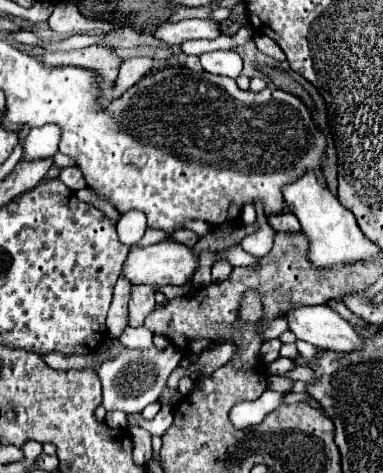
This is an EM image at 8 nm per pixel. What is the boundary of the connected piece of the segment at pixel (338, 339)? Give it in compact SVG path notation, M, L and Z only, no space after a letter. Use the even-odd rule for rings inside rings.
M328 305L294 307L288 313L282 313L282 317L298 339L312 343L314 347L342 353L362 349L362 337Z

